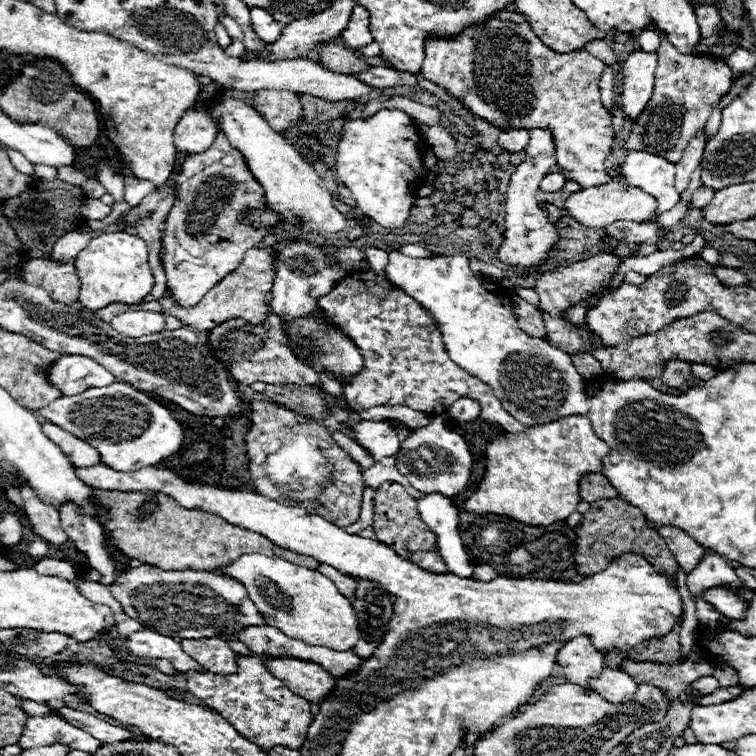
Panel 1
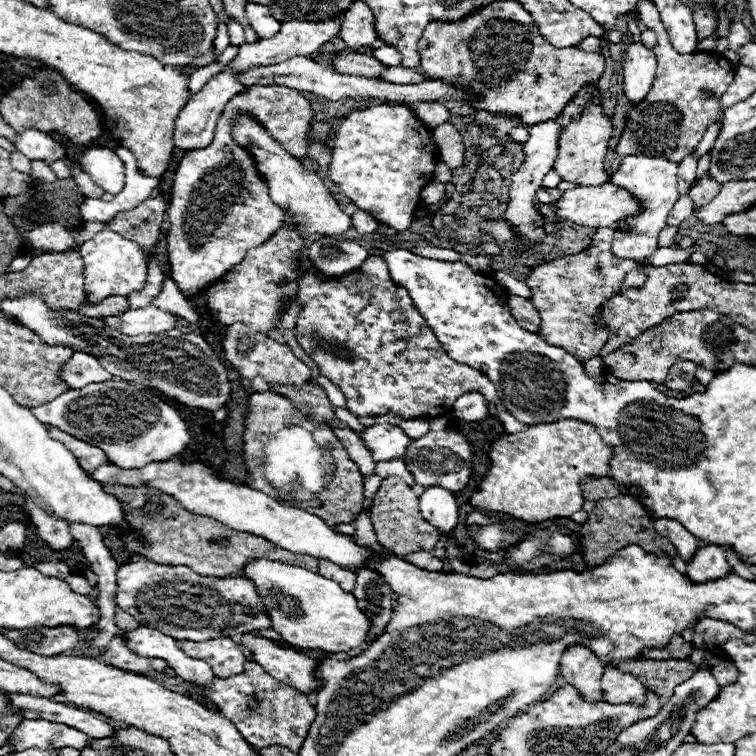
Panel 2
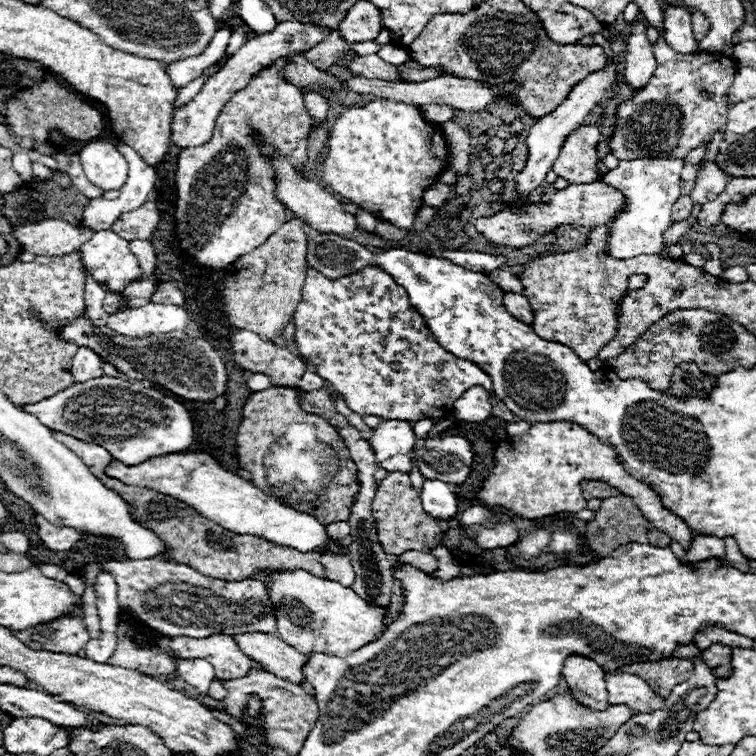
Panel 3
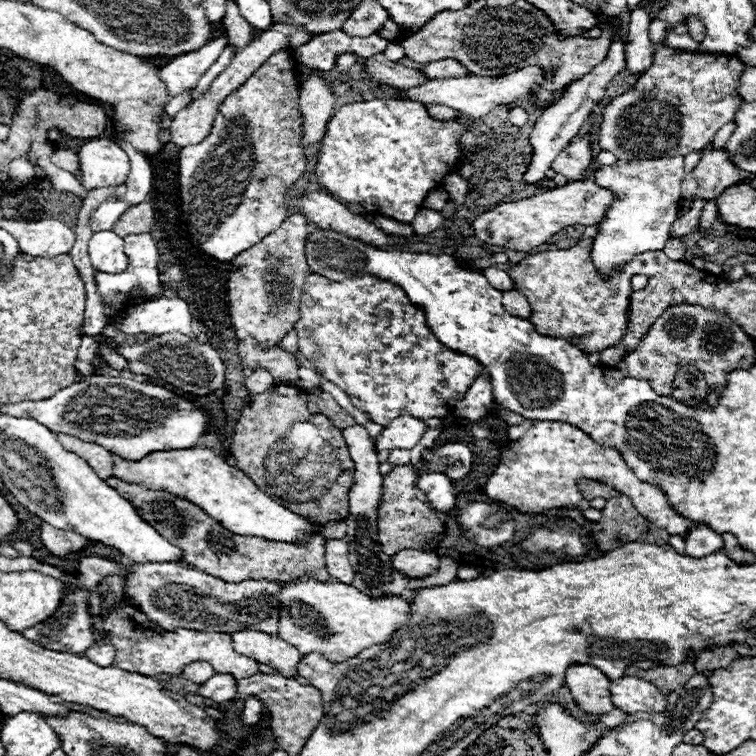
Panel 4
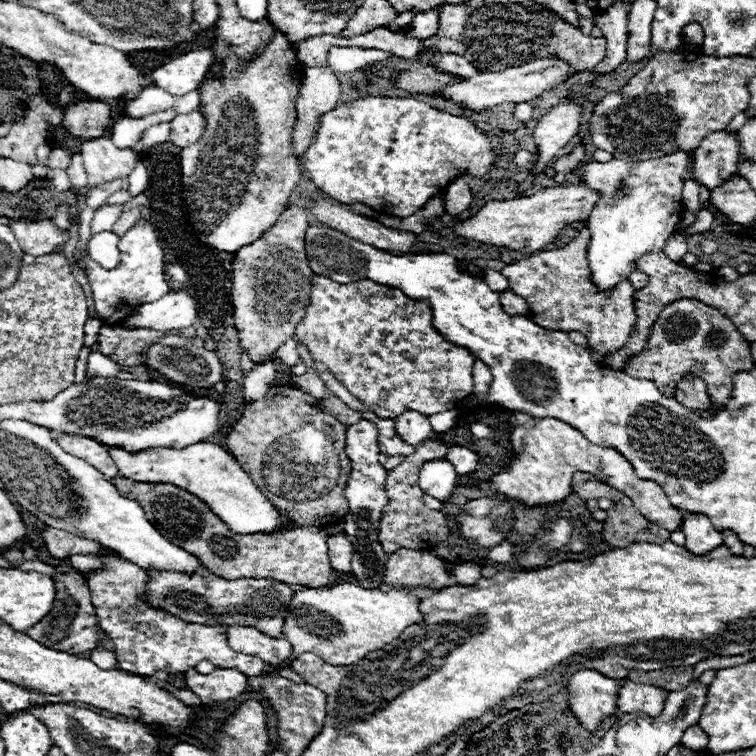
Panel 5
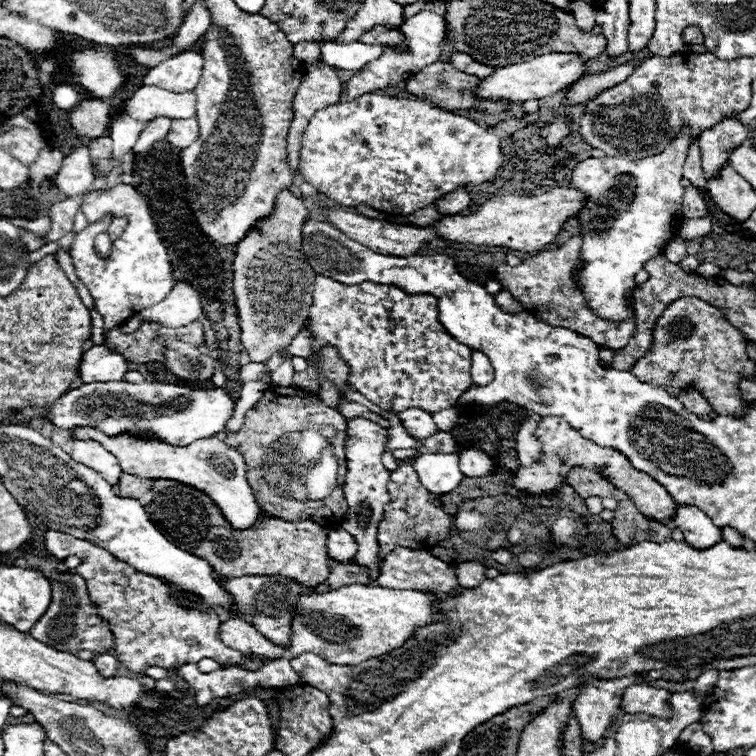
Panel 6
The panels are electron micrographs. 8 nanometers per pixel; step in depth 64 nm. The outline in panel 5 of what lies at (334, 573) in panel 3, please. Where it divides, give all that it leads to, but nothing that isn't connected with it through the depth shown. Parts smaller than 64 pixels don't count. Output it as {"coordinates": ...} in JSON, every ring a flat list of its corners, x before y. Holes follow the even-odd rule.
{"coordinates":[[346,534,328,536,328,556,334,572,350,572,352,554,354,554,354,546]]}

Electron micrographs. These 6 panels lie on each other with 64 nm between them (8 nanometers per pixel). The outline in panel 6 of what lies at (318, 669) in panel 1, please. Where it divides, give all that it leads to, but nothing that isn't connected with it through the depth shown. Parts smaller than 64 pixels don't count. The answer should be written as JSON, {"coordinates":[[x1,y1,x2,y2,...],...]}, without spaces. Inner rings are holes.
{"coordinates":[[228,618,220,622,220,640,224,640,224,644,228,644,230,648,236,648,238,652,258,654,272,660,284,654,284,648,274,646,252,624,238,618]]}

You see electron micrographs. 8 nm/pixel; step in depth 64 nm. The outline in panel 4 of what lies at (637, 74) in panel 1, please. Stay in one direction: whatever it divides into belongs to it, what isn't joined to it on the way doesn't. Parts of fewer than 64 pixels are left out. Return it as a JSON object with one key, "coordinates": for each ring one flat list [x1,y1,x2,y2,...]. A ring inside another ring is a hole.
{"coordinates":[[638,4,630,12,628,22,628,36,626,36,626,68,632,72,644,72,652,64,654,56,654,44,648,36,648,26,652,22,650,10,642,4]]}

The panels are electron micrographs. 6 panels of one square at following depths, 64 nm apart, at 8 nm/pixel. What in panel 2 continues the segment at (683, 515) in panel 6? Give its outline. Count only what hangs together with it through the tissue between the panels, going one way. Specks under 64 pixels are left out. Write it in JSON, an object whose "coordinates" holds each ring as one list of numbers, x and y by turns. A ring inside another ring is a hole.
{"coordinates":[[704,542,696,554,692,556,692,560,688,562,688,576,694,582,704,582,704,580,714,580,724,576,726,572,730,572,730,564,726,562,726,554,724,548,718,544,710,544]]}

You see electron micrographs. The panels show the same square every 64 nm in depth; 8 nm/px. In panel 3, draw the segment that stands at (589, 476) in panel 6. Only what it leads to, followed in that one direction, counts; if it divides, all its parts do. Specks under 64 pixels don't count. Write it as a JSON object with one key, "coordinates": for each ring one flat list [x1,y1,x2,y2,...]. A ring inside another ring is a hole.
{"coordinates":[[584,480,584,482,580,482,580,488,582,488,586,500,592,500,592,498,612,498,612,496,620,494,616,488,608,486,606,482,598,482,598,480]]}

